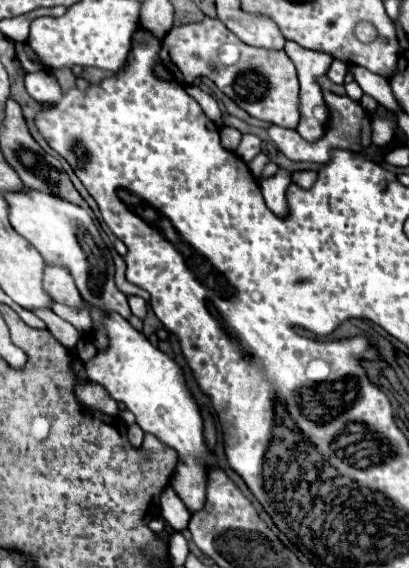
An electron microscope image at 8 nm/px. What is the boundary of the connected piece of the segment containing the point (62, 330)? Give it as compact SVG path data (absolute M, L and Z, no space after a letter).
M46 308L34 310L34 314L46 322L48 330L52 332L52 336L54 336L60 344L64 344L68 350L73 350L76 347L81 336L78 336L78 332L72 328L72 324L68 324L66 320L62 320L62 318L56 316L52 310L46 310Z

